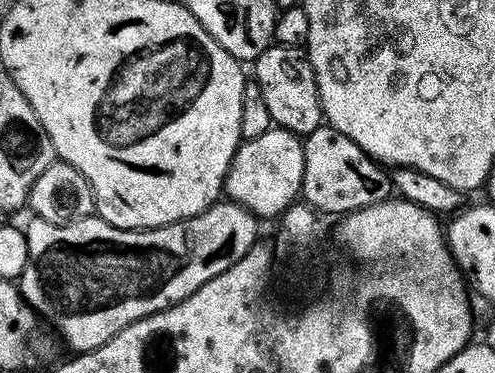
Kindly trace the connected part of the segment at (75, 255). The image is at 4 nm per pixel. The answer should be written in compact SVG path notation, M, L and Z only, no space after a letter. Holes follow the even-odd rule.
M217 201L211 207L206 208L201 215L195 215L189 219L183 219L177 223L171 223L168 227L149 227L147 231L127 231L126 229L118 229L114 225L110 225L104 219L97 217L95 214L85 215L67 220L63 223L51 223L45 219L29 218L28 227L23 228L26 237L26 245L28 246L28 256L26 257L26 269L20 274L18 286L20 296L30 304L33 311L41 320L48 319L48 323L53 328L57 327L60 319L68 319L68 317L76 317L76 315L94 315L100 311L110 309L110 305L120 305L120 307L146 307L146 314L153 315L159 311L164 311L168 307L180 303L186 297L190 297L190 293L194 293L206 281L210 281L214 277L218 277L218 273L222 273L234 265L238 261L242 261L242 257L246 257L246 253L255 245L260 236L261 220L253 215L251 211L247 211L240 203L231 201ZM118 291L118 299L108 301L110 293Z

